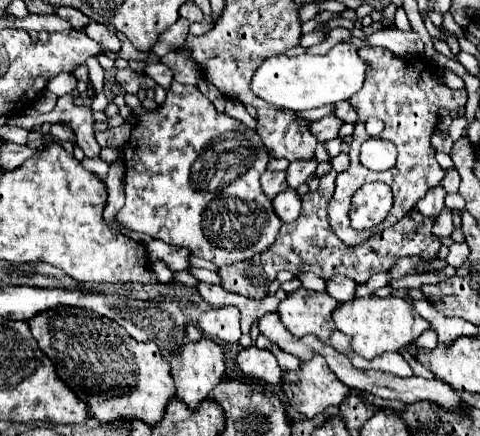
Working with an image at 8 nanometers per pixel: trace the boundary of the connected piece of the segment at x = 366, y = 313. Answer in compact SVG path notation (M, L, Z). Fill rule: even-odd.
M374 295L366 299L352 299L348 303L342 303L334 311L334 323L338 331L352 337L352 349L368 361L386 351L404 349L406 345L414 343L424 331L430 329L430 323L416 313L412 303L398 297L380 299Z

